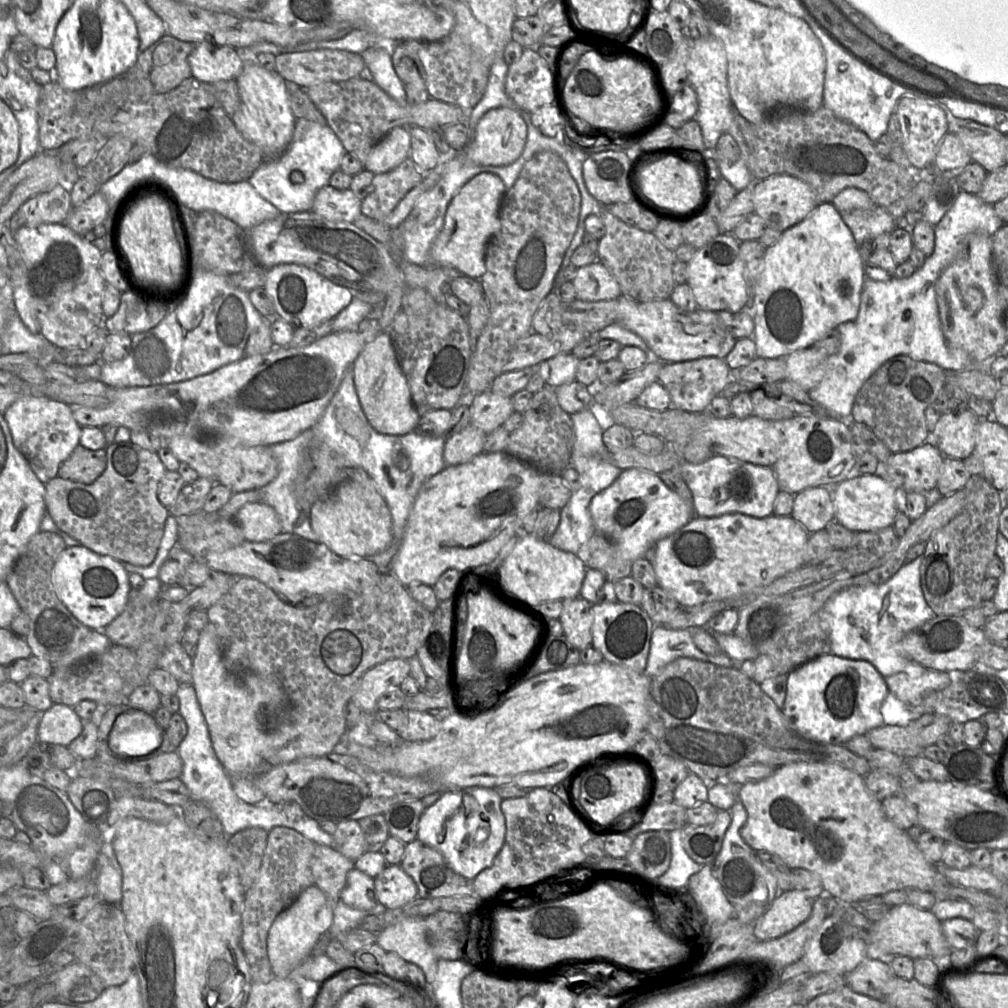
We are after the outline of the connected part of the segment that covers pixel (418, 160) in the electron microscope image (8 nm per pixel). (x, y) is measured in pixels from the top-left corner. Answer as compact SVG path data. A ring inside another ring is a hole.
M409 127L411 149L409 158L423 173L433 170L441 161L441 154L430 131Z

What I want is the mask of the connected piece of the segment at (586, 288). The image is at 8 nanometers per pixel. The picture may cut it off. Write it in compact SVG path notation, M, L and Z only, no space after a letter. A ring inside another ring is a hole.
M598 260L577 268L572 283L578 300L595 302L614 300L622 296L618 282Z

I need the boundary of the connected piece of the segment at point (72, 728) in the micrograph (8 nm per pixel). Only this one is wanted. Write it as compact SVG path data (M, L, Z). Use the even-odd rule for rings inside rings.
M54 704L41 713L37 740L40 743L68 746L82 731L83 724L73 707Z

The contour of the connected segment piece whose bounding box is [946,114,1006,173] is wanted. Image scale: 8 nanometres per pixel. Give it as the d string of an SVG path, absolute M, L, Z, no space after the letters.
M947 114L949 131L955 133L973 162L980 164L988 173L1006 164L1006 135L989 126Z

